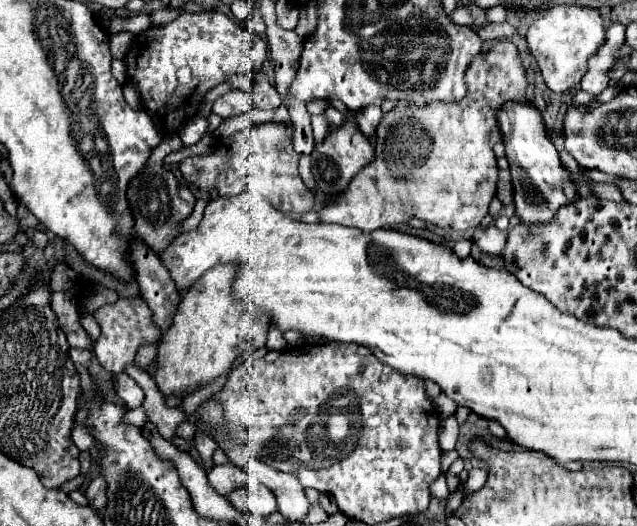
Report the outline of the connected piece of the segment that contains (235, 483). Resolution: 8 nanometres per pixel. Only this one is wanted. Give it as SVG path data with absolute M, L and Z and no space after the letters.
M224 464L224 466L214 466L214 470L208 472L208 484L222 496L232 494L234 490L242 488L248 482L248 474L234 466L234 464Z

